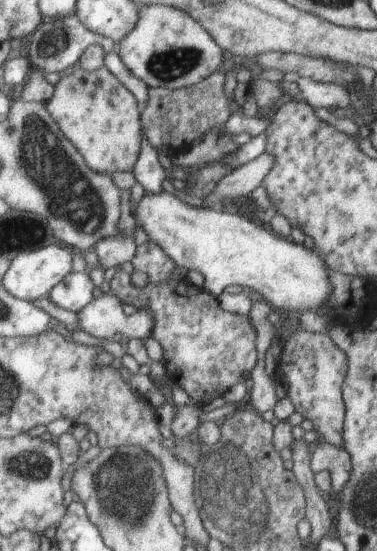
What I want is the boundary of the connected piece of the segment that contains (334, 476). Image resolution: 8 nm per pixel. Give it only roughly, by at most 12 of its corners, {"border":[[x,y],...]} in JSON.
{"border":[[317,442],[310,455],[312,473],[330,475],[332,493],[339,493],[350,474],[348,453]]}

